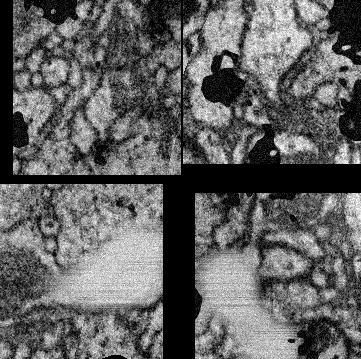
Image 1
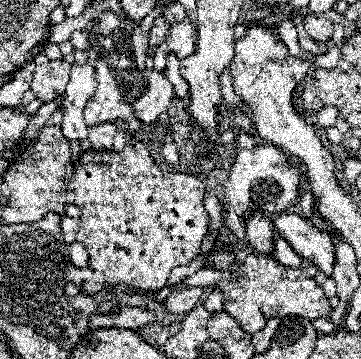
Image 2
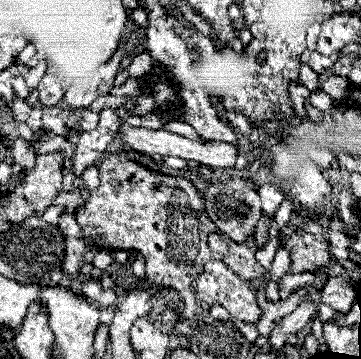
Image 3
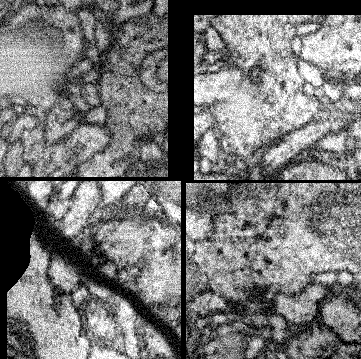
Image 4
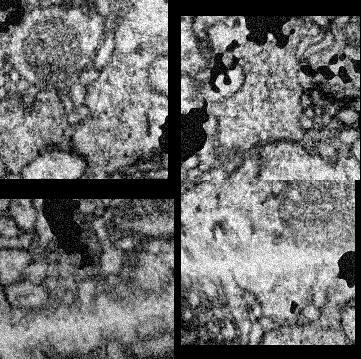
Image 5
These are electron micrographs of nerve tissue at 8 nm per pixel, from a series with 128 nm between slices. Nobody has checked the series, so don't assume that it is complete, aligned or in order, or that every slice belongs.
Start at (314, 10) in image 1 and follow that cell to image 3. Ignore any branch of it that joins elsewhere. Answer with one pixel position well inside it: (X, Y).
(343, 29)

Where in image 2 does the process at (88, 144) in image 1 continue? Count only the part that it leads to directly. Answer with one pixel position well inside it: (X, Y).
(83, 84)

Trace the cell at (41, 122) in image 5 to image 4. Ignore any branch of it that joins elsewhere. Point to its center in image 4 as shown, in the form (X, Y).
(47, 160)

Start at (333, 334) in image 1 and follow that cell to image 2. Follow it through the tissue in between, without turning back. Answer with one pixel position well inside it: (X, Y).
(293, 344)

